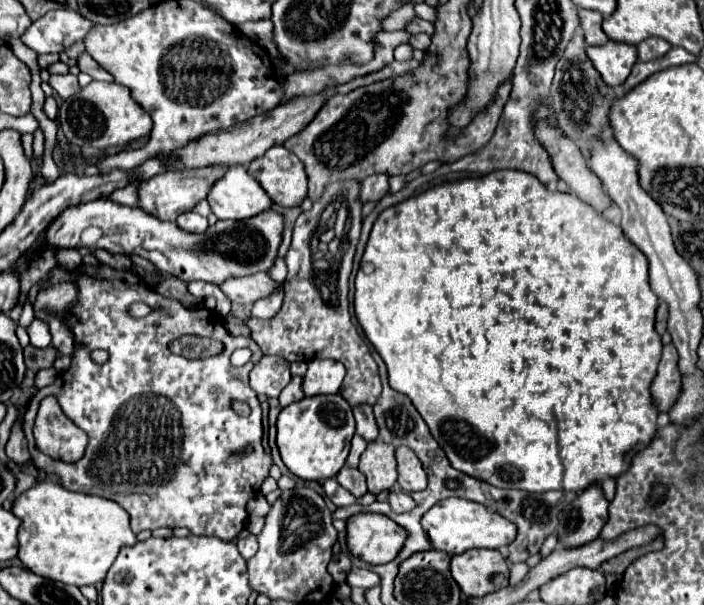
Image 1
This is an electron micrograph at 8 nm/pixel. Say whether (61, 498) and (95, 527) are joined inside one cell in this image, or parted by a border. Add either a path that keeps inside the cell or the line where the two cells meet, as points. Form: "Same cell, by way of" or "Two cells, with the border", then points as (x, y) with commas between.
Same cell, by way of (96, 514)

